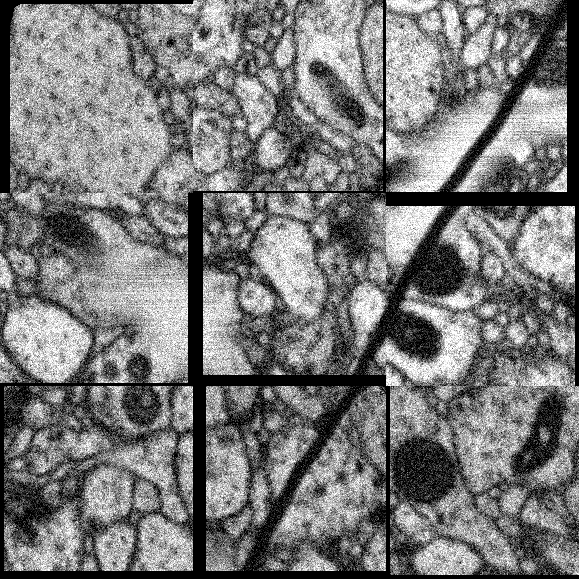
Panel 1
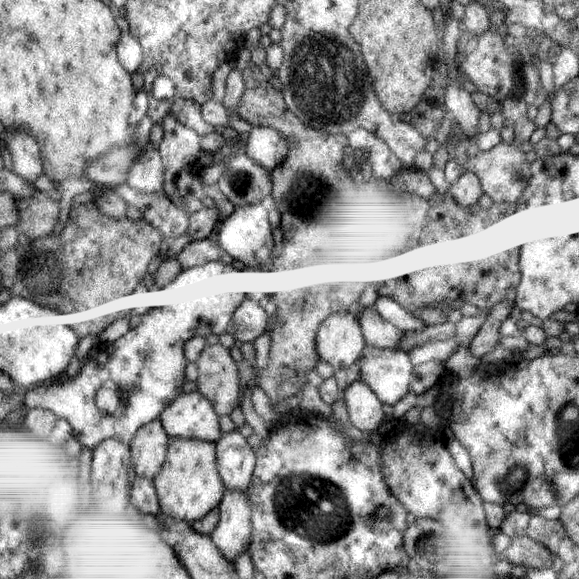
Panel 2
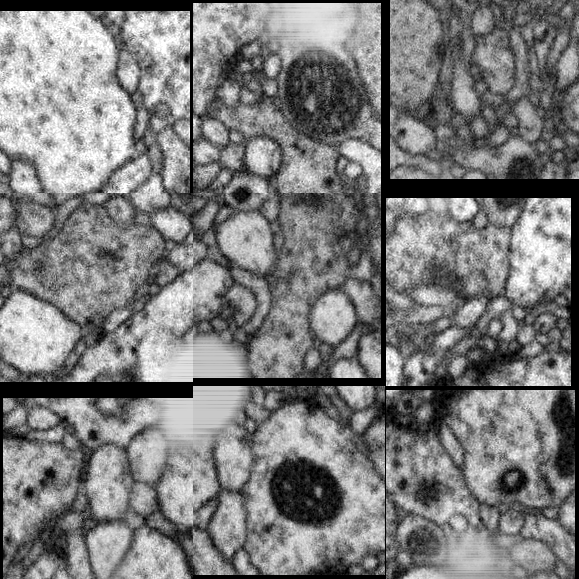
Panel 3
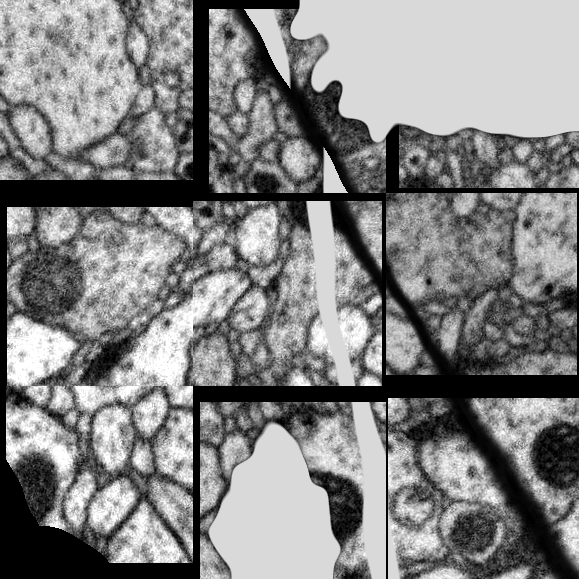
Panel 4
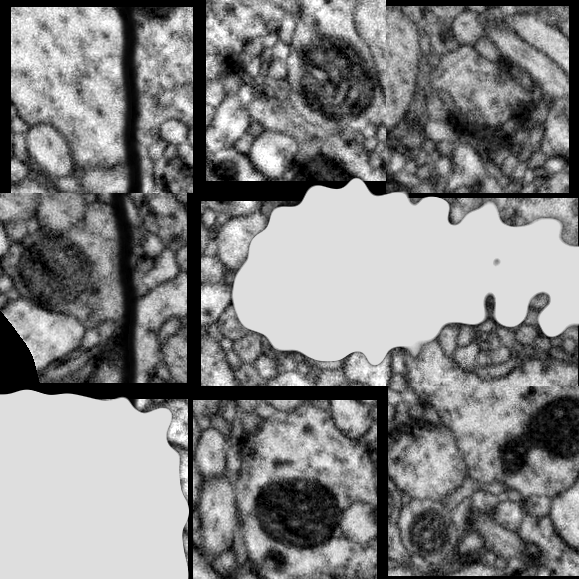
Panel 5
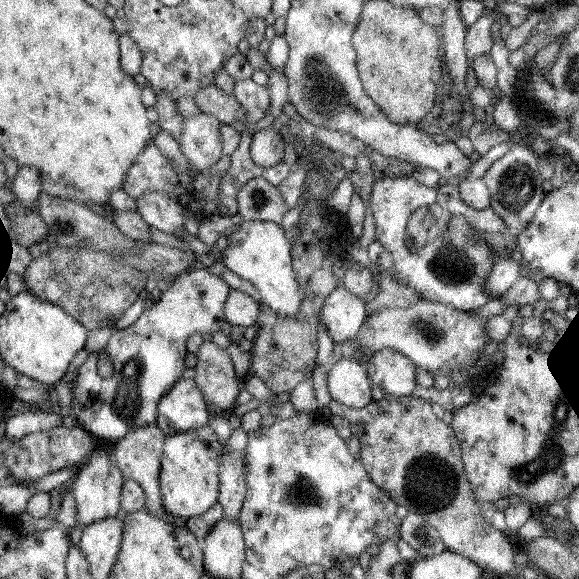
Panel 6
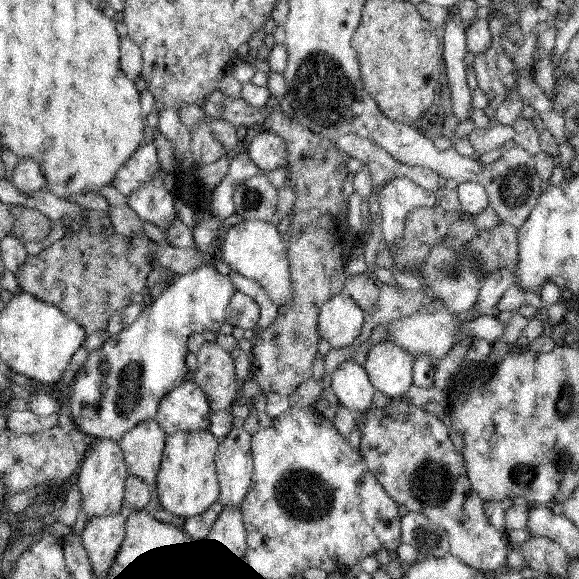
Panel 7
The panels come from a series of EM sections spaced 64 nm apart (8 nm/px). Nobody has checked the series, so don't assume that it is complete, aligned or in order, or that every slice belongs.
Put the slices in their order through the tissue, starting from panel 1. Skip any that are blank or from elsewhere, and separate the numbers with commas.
1, 6, 7, 3, 2, 4, 5

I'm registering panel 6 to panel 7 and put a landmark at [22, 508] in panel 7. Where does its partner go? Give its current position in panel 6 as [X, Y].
[22, 508]

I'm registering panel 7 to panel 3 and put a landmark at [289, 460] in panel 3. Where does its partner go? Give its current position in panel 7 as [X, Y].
[291, 464]

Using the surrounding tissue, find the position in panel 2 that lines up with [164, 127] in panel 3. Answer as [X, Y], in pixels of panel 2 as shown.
[164, 104]

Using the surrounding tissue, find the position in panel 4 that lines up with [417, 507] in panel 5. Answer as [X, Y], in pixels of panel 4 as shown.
[462, 506]

